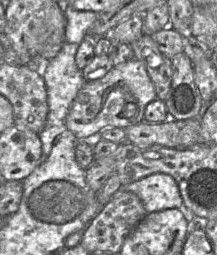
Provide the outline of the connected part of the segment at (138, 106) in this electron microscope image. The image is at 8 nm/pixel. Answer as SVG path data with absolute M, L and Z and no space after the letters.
M132 58L113 66L102 78L85 81L72 102L66 117L67 128L78 141L96 143L105 128L126 129L144 121L144 111L148 103L157 98L155 86L143 63Z

